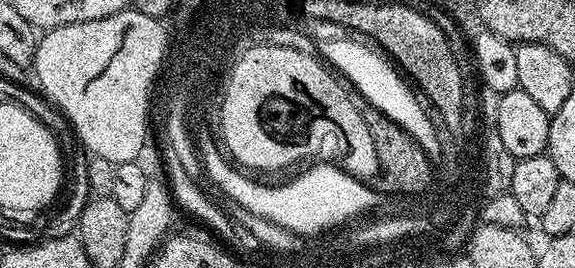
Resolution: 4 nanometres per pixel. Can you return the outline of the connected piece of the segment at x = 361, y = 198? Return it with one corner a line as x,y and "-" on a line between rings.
210,145
205,151
206,178
212,180
233,201
232,204
287,230
316,232
336,224
343,217
347,217
347,214
351,215
363,207
371,207
373,203
377,203
374,188
329,163
311,170
309,175
301,180
291,179
283,185
270,188
267,185
255,185
249,178
239,175
236,168
229,169
229,163
221,159

